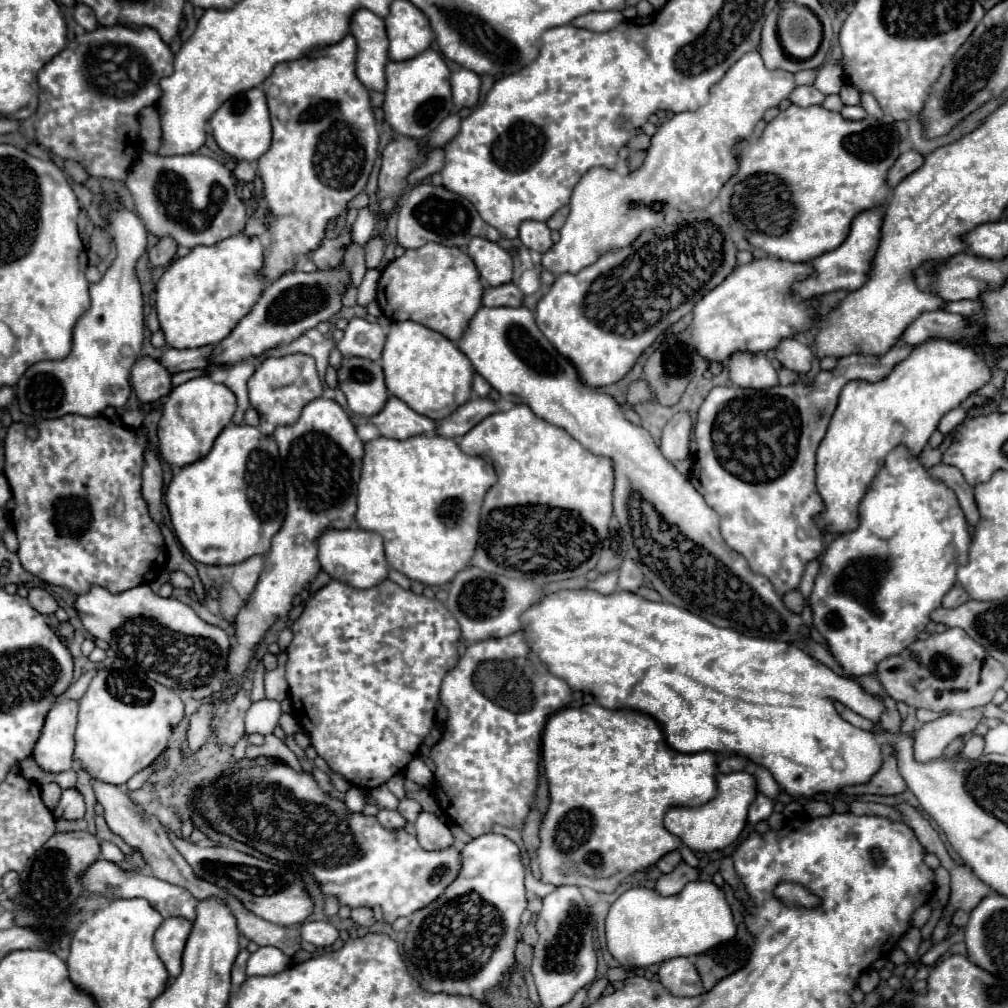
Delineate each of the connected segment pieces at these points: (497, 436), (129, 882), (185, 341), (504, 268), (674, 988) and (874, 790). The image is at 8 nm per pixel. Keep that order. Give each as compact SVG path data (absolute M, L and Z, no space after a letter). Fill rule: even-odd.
M518 404L506 412L496 412L484 418L462 436L460 450L470 456L484 456L492 462L498 474L498 482L484 496L480 510L480 536L470 566L508 578L514 578L514 570L522 570L518 578L534 580L538 584L578 578L596 566L600 544L608 536L608 522L612 516L614 470L610 458L590 454L566 430L550 422L542 422L542 418L538 418L526 404ZM536 506L544 508L538 510L542 516L532 514ZM588 524L594 532L588 532Z
M96 860L92 862L80 876L82 888L94 894L110 894L110 898L146 898L164 918L172 918L172 916L180 916L184 918L188 914L188 920L194 920L194 898L190 902L190 892L186 888L174 886L170 882L158 880L154 876L142 874L142 872L130 872L130 870L122 870L118 864L108 862L108 860Z
M236 234L214 246L196 246L188 256L176 258L156 284L156 312L160 328L164 330L166 344L172 348L200 348L206 344L220 344L234 326L252 310L262 296L268 280L262 274L264 246L258 236Z
M474 238L468 244L468 256L474 260L482 280L488 286L502 286L512 280L512 258L496 242Z
M672 958L662 962L658 968L658 978L674 996L700 996L704 992L702 980L688 958Z
M888 756L888 758L884 758L880 770L872 776L870 782L844 788L842 792L848 794L848 796L854 796L854 794L882 794L882 796L890 796L890 794L902 794L904 790L906 790L906 782L898 774L896 758Z

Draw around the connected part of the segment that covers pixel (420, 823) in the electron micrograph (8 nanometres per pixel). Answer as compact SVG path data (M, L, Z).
M420 812L416 820L416 836L424 850L444 850L454 842L450 828L430 812Z

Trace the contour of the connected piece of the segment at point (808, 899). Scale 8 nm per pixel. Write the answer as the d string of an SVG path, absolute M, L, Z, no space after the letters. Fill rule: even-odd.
M778 884L774 894L778 898L782 898L782 902L786 902L788 906L818 906L818 898L814 898L814 894L810 894L810 890L806 890L804 886L798 884Z

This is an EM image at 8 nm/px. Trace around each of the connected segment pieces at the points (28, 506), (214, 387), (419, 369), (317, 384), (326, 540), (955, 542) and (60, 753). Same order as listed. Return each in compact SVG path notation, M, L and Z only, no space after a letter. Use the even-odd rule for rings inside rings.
M68 414L66 418L56 418L56 420L42 420L36 424L40 436L36 440L30 440L26 436L26 424L12 424L8 428L8 436L4 440L4 458L6 458L6 466L4 466L4 474L8 478L8 484L12 488L12 494L14 494L14 512L12 512L12 522L14 522L14 530L16 530L16 536L18 536L18 542L20 542L20 550L18 550L18 556L20 556L20 562L22 566L38 576L40 580L44 582L50 582L50 584L56 584L56 586L64 586L68 590L72 590L74 594L84 594L86 590L90 590L90 586L98 584L98 586L106 586L108 590L128 590L130 586L138 586L138 584L150 584L154 582L160 572L164 570L164 562L166 562L166 546L164 546L164 538L160 534L160 528L158 524L152 520L150 512L148 512L148 504L146 500L142 498L142 492L140 492L140 484L142 484L142 478L140 478L140 472L142 472L142 464L144 464L144 446L146 446L146 432L144 428L140 430L132 430L132 428L126 428L126 426L120 426L120 424L114 424L110 420L106 420L104 416L96 416L96 418L82 418L78 414Z
M210 376L192 378L180 386L176 386L162 406L162 415L158 422L159 454L170 466L182 468L204 458L216 436L232 422L236 412L236 396L234 392L218 382L212 382Z
M392 322L382 354L382 368L388 392L406 402L414 412L434 420L448 418L458 406L470 400L472 392L472 362L458 350L458 346L418 322Z
M288 354L280 358L266 358L248 382L250 404L260 414L260 432L272 436L276 426L290 426L298 420L302 408L322 396L322 380L316 372L316 362L308 354Z
M348 528L348 530L328 530L318 538L318 560L322 570L330 574L330 578L350 584L354 588L372 588L388 578L388 562L384 556L382 536L376 532Z
M896 446L888 458L884 468L876 474L868 494L864 496L862 504L860 504L860 526L848 534L838 536L820 556L820 572L816 576L816 584L810 596L810 608L812 608L812 622L816 626L816 630L828 640L830 644L830 652L836 658L836 662L844 668L846 674L854 674L854 676L862 676L862 674L876 674L876 668L882 660L900 654L902 650L906 650L916 636L926 628L926 624L930 622L930 612L942 606L942 598L944 594L956 584L956 570L958 566L968 562L968 548L970 548L970 532L968 532L968 522L964 518L964 512L956 500L954 490L950 490L944 482L932 478L928 474L928 468L920 462L918 456L914 456L906 446Z
M76 700L56 702L46 714L44 728L32 752L32 758L38 762L42 770L46 772L72 770L76 714L78 714Z

